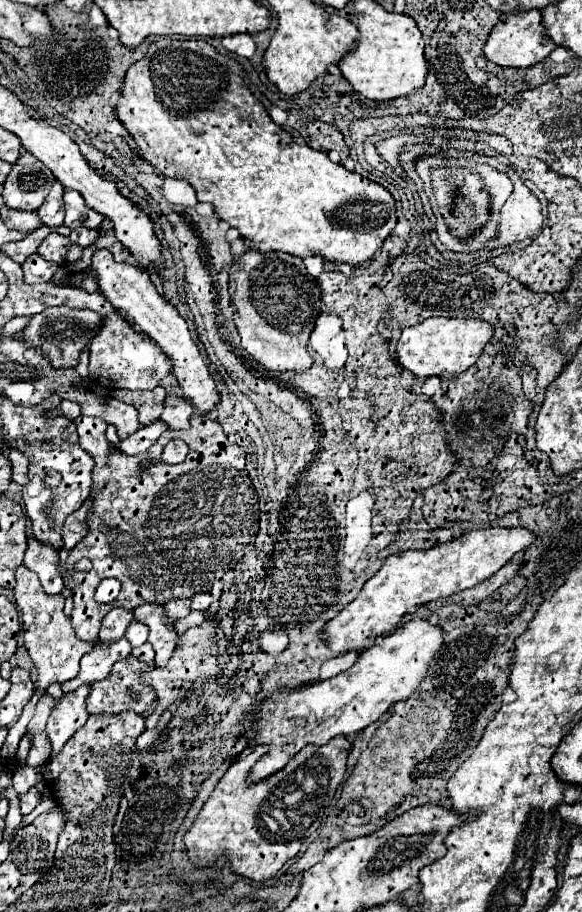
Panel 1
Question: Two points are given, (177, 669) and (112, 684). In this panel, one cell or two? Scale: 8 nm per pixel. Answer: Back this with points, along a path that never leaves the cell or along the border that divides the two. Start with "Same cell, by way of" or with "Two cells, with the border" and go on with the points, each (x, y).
Two cells, with the border (155, 667), (151, 672), (145, 673), (141, 677), (141, 681), (143, 681), (145, 685), (148, 685), (149, 687), (152, 687), (154, 689), (157, 698)

